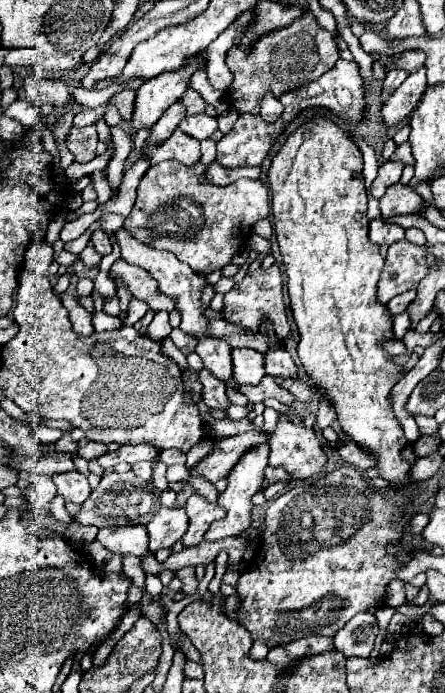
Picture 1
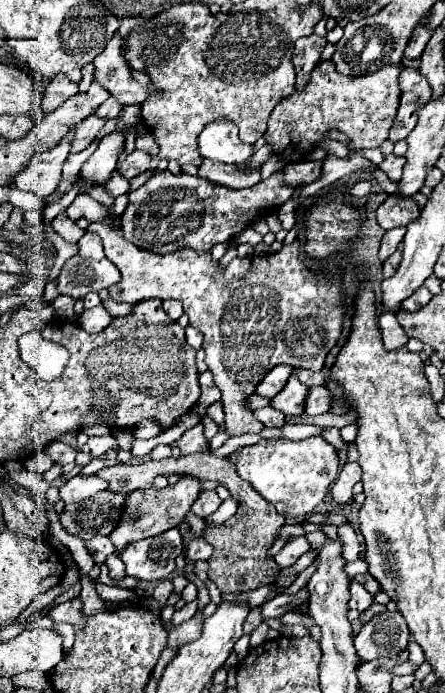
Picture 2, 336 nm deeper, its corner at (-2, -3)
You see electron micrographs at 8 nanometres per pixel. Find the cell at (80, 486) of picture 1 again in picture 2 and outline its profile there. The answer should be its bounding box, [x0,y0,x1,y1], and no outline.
[60,475,108,503]

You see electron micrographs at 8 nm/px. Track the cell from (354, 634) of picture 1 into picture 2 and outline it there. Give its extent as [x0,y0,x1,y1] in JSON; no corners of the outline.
[354,613,408,661]

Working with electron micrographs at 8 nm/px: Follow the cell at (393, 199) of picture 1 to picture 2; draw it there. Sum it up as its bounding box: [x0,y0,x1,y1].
[376,195,418,229]

